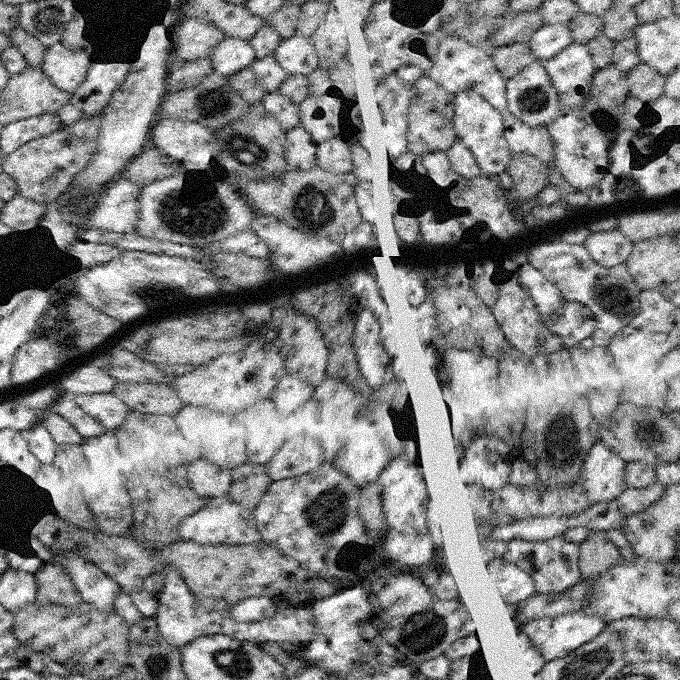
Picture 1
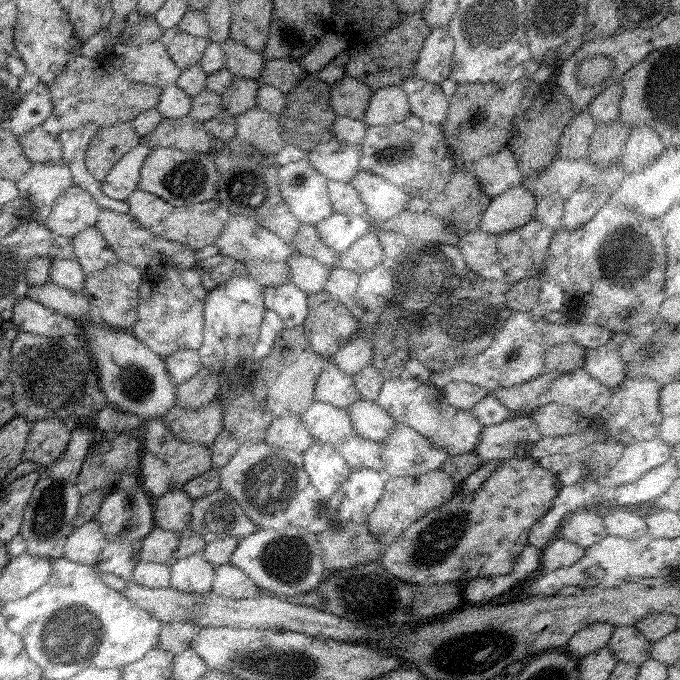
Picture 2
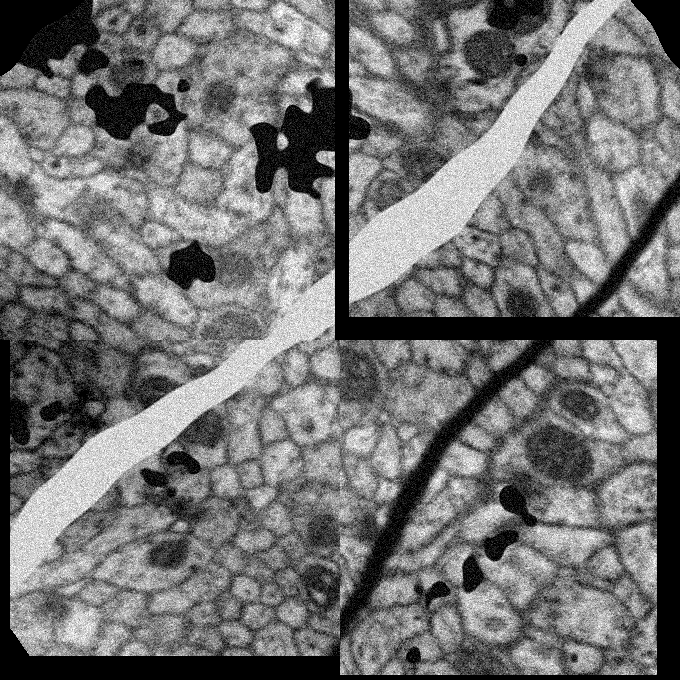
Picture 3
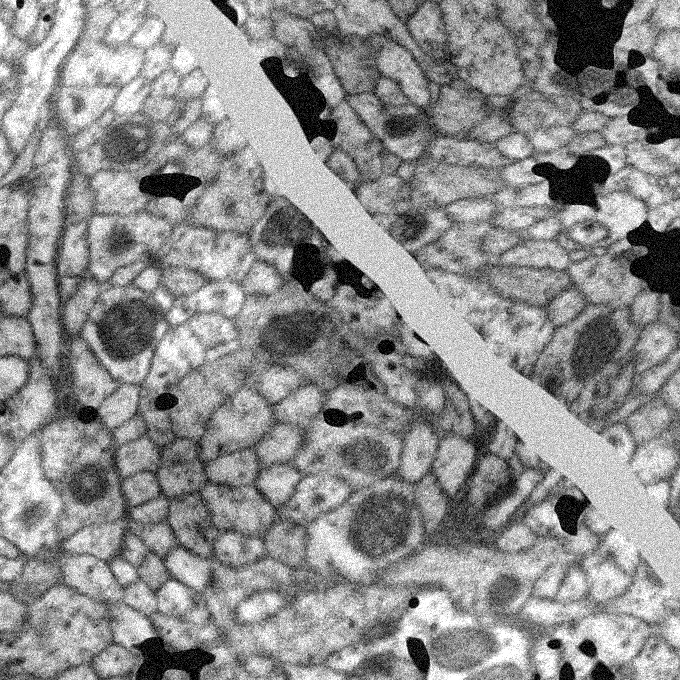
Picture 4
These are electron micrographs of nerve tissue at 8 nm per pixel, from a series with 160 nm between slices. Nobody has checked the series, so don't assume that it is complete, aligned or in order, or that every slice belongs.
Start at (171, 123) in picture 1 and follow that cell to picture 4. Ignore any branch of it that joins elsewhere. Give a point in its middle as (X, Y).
(118, 193)

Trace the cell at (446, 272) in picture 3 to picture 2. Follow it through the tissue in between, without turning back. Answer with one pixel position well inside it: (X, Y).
(371, 422)

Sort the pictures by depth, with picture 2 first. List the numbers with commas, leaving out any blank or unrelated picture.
2, 3, 4, 1

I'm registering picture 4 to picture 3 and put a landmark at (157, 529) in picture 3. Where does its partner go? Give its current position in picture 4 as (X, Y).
(338, 6)

